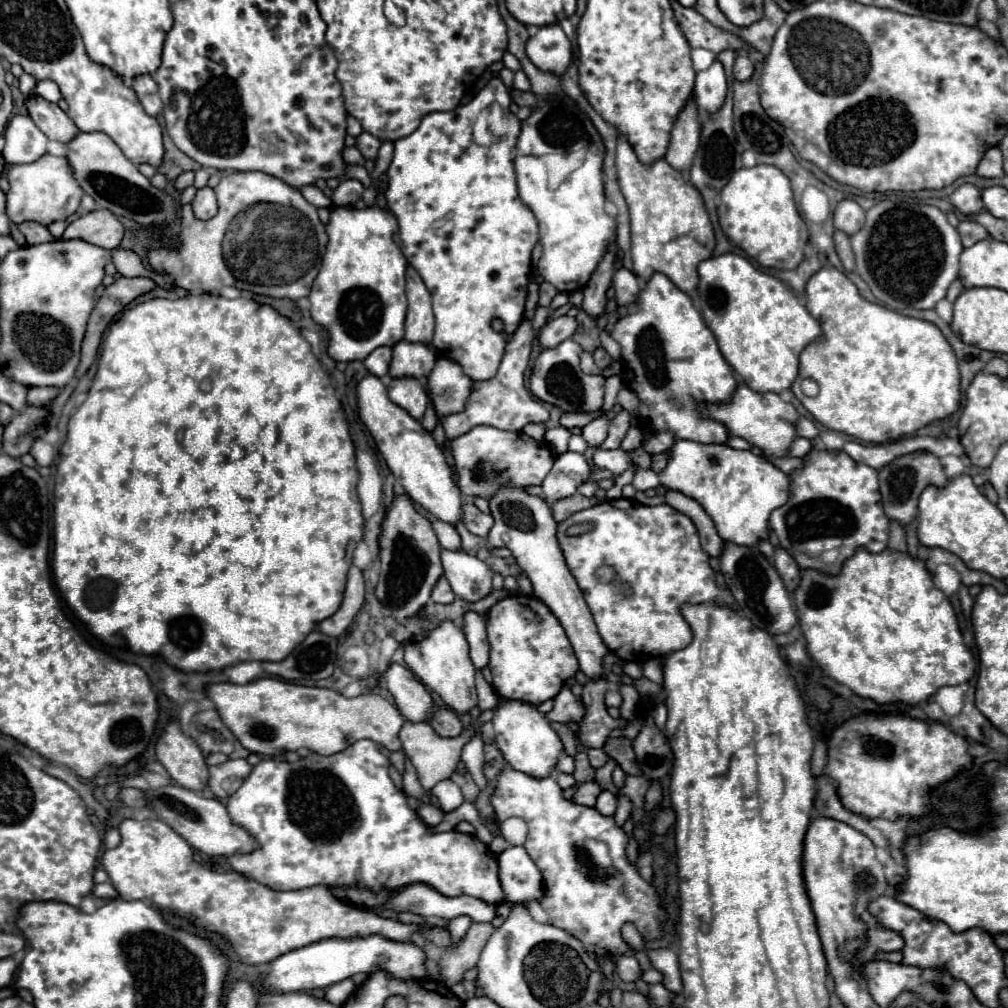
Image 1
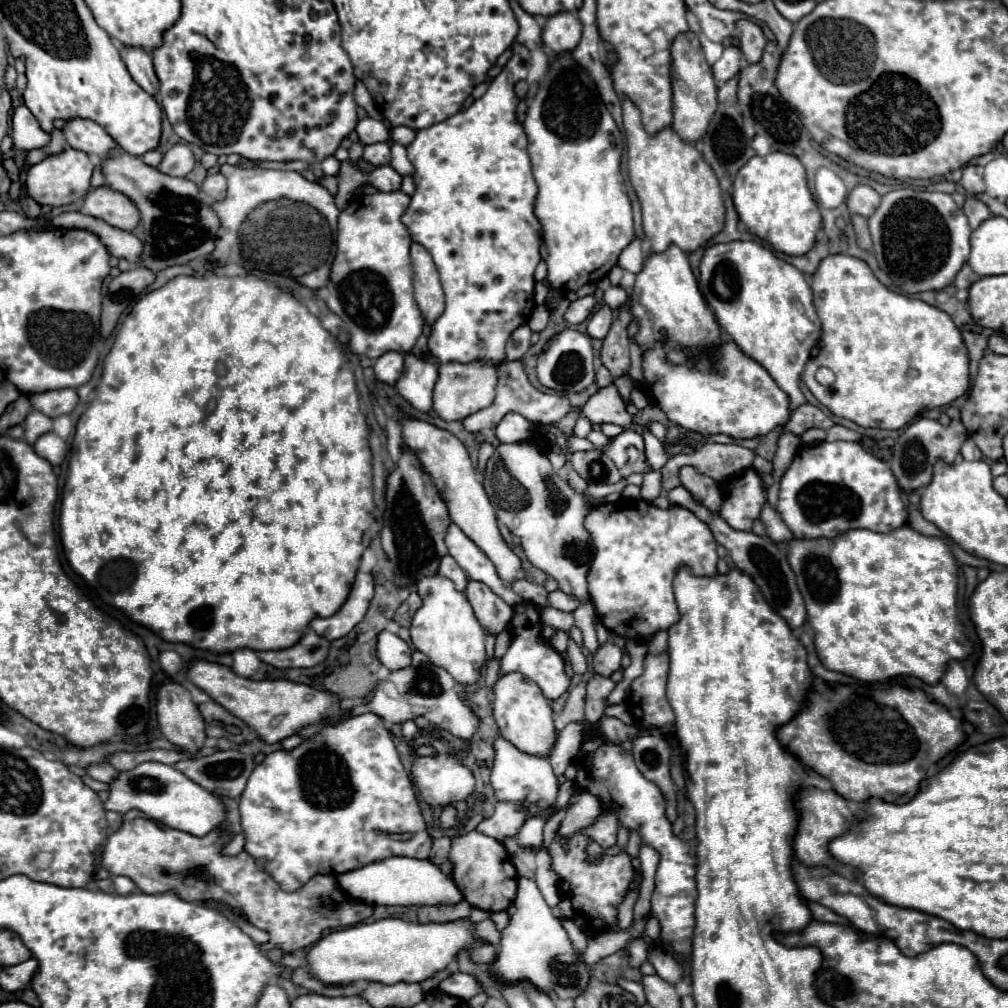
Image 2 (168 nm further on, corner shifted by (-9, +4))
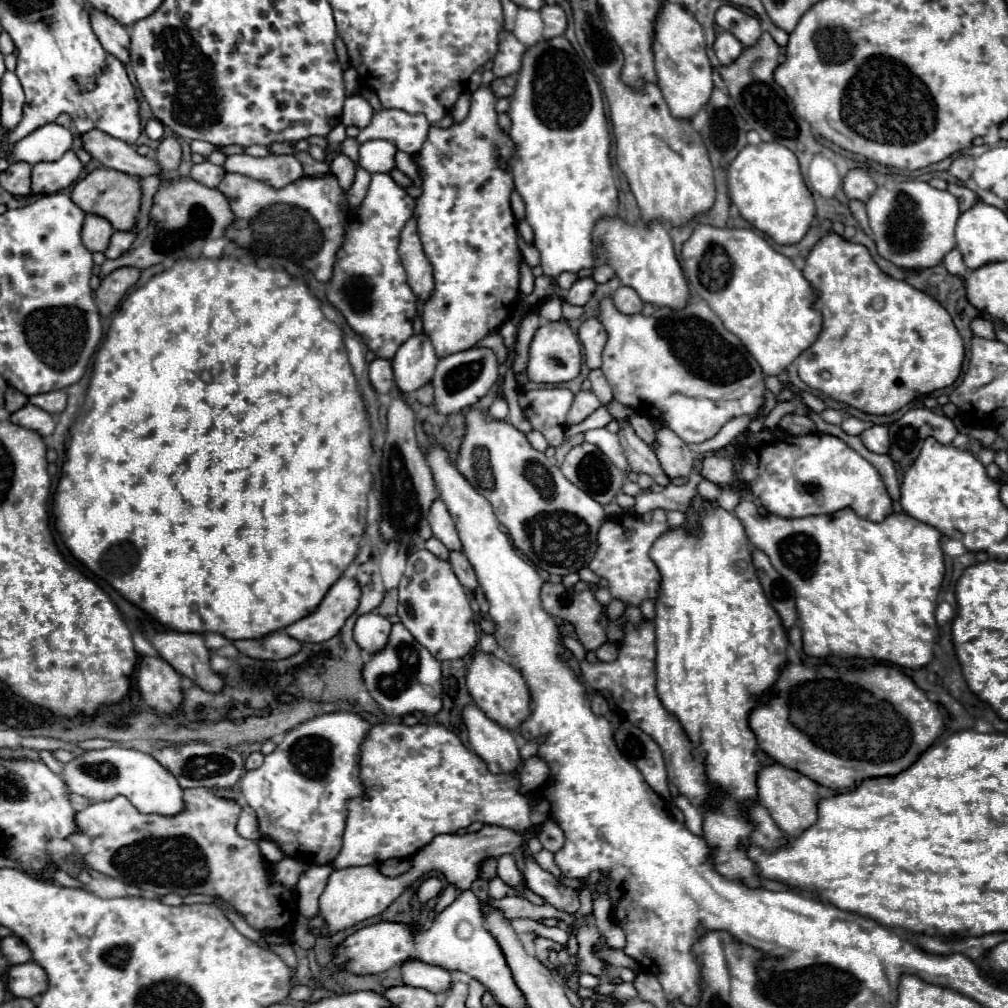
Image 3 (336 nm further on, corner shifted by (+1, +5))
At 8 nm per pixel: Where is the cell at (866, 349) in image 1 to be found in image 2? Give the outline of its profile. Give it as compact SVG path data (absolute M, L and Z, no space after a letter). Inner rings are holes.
M846 254L826 256L814 272L812 292L816 312L822 320L822 338L804 368L802 380L832 414L848 418L864 428L896 430L914 422L926 410L950 404L968 390L968 350L954 320L924 300L892 292L874 276L864 260ZM820 366L836 374L832 386L816 382L814 374Z

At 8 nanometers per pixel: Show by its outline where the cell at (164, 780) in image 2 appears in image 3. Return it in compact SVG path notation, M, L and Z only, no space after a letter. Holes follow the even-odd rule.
M98 749L98 751L86 751L82 755L76 755L74 761L64 765L64 781L68 789L76 795L82 795L92 801L110 801L110 797L124 795L128 801L144 815L158 813L162 817L174 817L186 809L186 803L182 801L184 789L174 781L172 773L166 773L158 761L150 753L134 751L134 749Z

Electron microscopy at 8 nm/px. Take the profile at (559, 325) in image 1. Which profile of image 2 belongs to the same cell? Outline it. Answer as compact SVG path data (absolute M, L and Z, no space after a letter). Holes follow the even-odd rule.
M584 296L584 298L576 298L570 306L568 306L568 310L566 310L566 322L568 324L572 324L572 326L576 326L576 324L580 324L580 322L584 322L592 312L594 312L594 308L596 308L596 298L594 296Z

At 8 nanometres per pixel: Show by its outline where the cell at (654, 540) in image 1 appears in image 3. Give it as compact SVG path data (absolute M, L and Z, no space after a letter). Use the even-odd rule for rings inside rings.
M656 509L648 523L640 515L634 515L634 513L608 517L600 525L598 549L588 569L608 583L608 591L614 599L620 599L626 605L630 603L634 607L640 607L644 601L654 601L654 597L659 595L661 576L654 561L650 559L648 551L654 545L654 541L668 531L670 527L666 523L664 509Z

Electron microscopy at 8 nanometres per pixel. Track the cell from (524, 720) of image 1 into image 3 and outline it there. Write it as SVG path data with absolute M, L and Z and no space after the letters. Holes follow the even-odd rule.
M476 651L474 659L468 667L466 685L468 685L468 691L472 689L472 699L478 705L478 709L482 709L492 721L498 721L498 725L502 725L504 729L516 731L518 725L522 725L522 721L526 721L526 717L530 717L528 685L524 681L522 673L516 667L504 663L502 659Z

